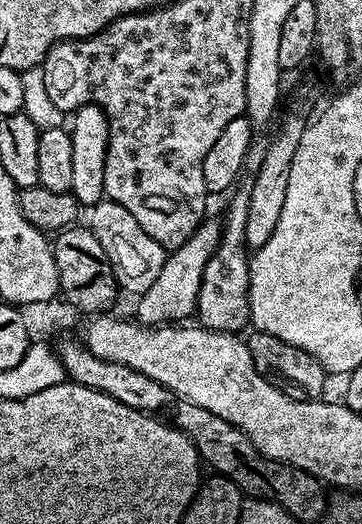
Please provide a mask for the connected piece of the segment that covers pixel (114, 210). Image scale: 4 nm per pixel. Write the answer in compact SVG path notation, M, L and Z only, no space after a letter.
M104 200L90 207L86 211L85 222L93 236L97 236L101 248L105 248L105 256L109 256L109 264L113 268L113 276L119 282L120 291L127 293L128 290L132 296L144 294L161 273L168 251L157 244L157 240L153 240L153 236L149 236L141 224L137 224L129 208L121 208L121 204L116 202Z

